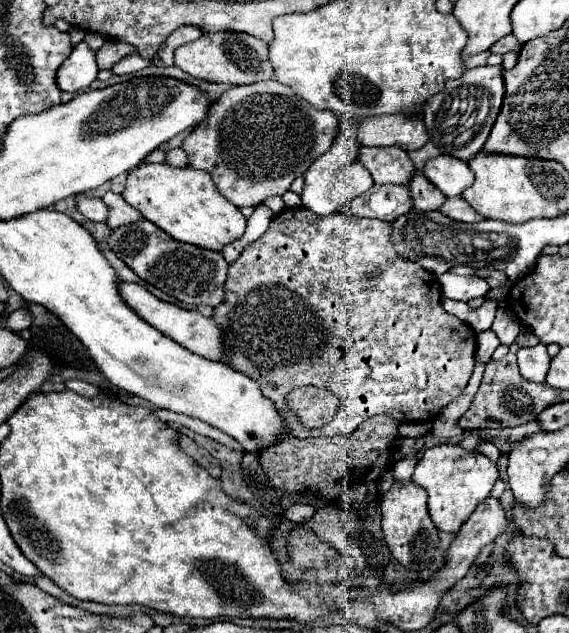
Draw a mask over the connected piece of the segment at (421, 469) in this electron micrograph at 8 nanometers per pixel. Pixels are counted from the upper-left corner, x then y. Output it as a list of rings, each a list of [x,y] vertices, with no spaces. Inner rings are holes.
[[[437,445],[427,449],[413,473],[415,485],[425,489],[429,495],[427,507],[435,527],[445,533],[457,533],[457,529],[461,529],[475,507],[491,497],[491,489],[497,479],[497,465],[493,465],[479,451],[465,451],[459,445]]]

